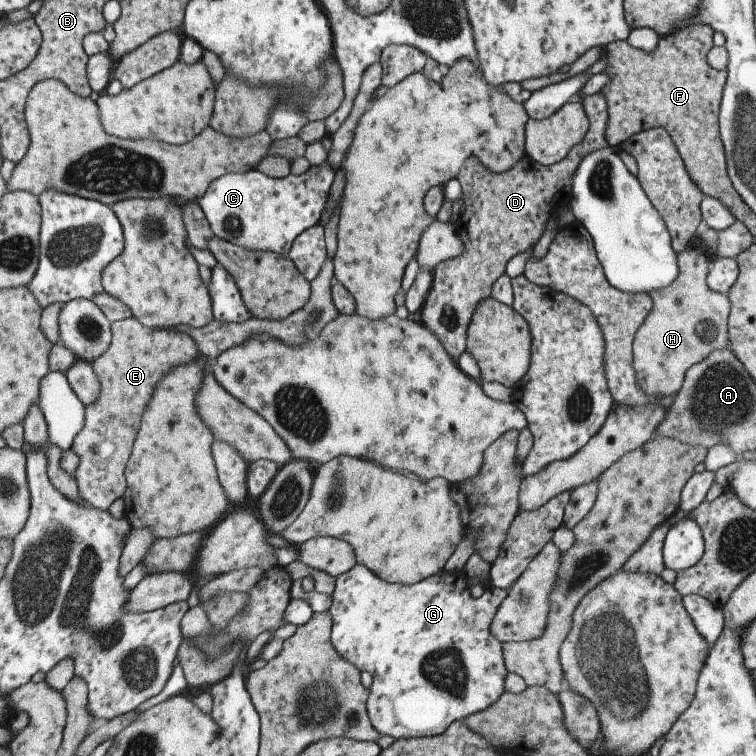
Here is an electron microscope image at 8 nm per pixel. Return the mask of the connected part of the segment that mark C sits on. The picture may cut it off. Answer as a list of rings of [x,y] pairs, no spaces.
[[[327,160],[319,165],[310,165],[310,168],[301,175],[290,174],[282,179],[266,176],[257,168],[245,173],[228,173],[213,180],[204,196],[198,201],[211,231],[218,238],[251,251],[270,251],[288,256],[294,239],[307,228],[319,224],[321,212],[325,210],[326,200],[334,187],[336,173],[337,170]]]

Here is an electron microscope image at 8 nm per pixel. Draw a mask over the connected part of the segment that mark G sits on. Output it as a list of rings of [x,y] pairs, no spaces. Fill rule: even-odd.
[[[356,563],[348,572],[336,577],[335,589],[331,594],[332,605],[328,608],[332,619],[331,643],[344,660],[353,664],[360,672],[372,674],[373,681],[369,686],[367,713],[372,726],[381,734],[393,736],[396,739],[414,737],[433,737],[442,734],[454,721],[462,721],[468,715],[486,710],[505,691],[507,671],[503,659],[503,644],[490,632],[490,623],[502,601],[506,598],[507,590],[488,585],[484,594],[473,597],[469,591],[470,582],[464,571],[440,571],[413,585],[401,585],[382,580],[366,566]]]

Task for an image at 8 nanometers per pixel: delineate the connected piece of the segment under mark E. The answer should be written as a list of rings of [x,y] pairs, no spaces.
[[[134,316],[111,323],[111,333],[111,343],[106,352],[91,362],[101,384],[100,396],[94,404],[85,406],[84,426],[71,444],[71,449],[79,456],[79,465],[74,477],[81,497],[90,507],[101,511],[106,511],[116,499],[122,498],[126,490],[125,468],[141,425],[143,412],[148,402],[151,402],[158,382],[171,369],[192,363],[201,356],[191,336],[176,329],[146,327]]]

